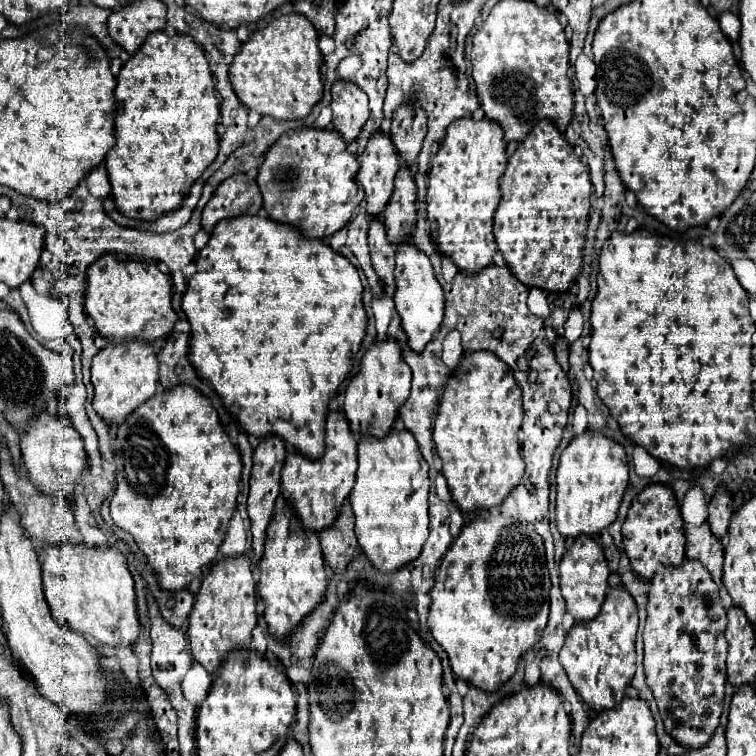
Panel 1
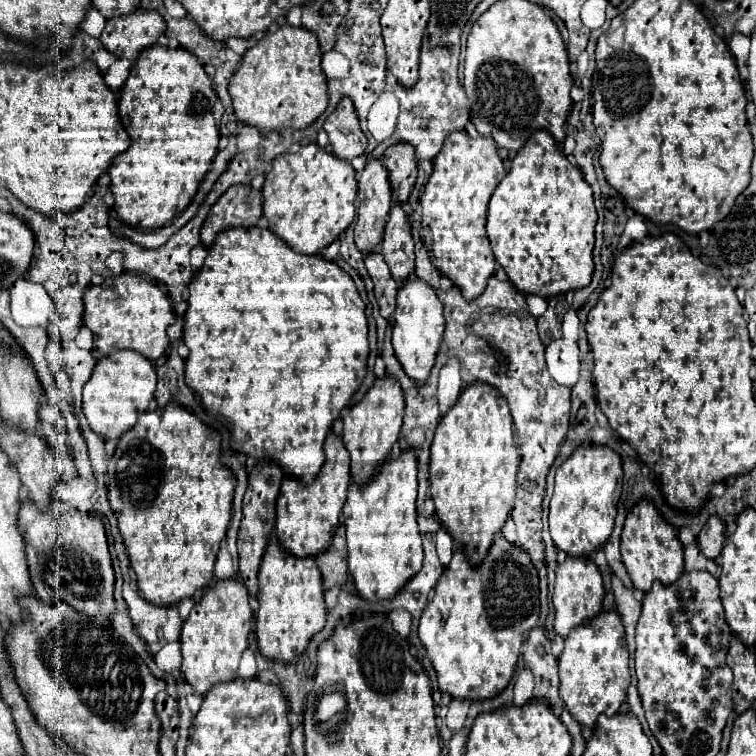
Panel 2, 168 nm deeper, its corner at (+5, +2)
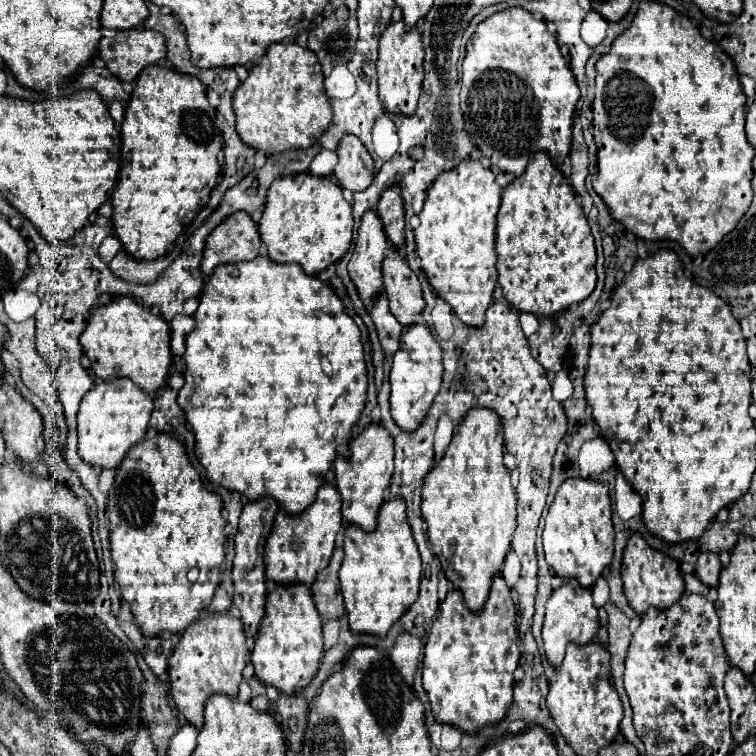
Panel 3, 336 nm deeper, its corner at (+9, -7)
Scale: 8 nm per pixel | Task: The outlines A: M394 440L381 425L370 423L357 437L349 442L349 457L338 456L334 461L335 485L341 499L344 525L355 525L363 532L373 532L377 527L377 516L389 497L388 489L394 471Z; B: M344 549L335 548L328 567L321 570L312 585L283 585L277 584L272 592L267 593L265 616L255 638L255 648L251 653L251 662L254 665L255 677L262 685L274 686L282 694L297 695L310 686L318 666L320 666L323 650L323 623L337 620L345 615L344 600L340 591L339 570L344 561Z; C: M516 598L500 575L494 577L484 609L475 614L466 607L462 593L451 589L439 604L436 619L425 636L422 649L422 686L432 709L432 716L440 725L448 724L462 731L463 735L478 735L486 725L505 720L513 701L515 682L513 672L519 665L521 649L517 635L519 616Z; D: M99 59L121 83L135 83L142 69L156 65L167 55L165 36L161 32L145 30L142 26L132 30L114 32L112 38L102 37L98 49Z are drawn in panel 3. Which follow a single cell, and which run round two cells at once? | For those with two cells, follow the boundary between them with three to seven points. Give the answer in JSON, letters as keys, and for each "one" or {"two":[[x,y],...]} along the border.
{"A":"one","B":{"two":[[310,587],[310,594],[317,613],[324,621]]},"C":"one","D":"one"}

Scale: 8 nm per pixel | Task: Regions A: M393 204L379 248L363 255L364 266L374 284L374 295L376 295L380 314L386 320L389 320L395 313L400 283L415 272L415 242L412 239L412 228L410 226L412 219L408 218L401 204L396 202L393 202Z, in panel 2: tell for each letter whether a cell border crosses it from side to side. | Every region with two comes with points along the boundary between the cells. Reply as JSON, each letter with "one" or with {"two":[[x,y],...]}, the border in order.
{"A":{"two":[[378,249],[389,271],[399,283]]}}

